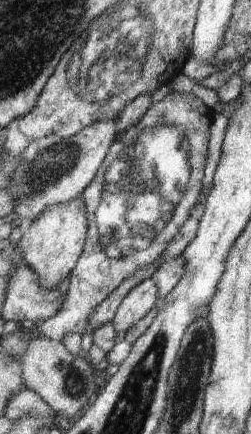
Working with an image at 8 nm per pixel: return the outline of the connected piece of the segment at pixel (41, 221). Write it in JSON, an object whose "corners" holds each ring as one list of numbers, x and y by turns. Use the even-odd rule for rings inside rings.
{"corners":[[75,198,69,204,45,208,37,220,24,225,23,236,19,248,23,252,24,261,39,276,41,288,56,290,56,286,65,278,70,279,79,256,83,254,88,240,88,216,83,198]]}

